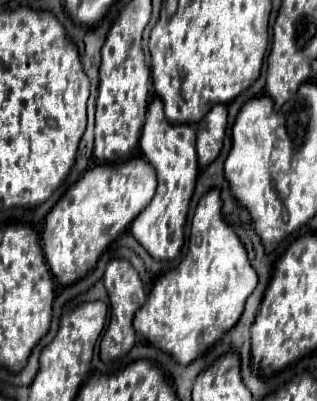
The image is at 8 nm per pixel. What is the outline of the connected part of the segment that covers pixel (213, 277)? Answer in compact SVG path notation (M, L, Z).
M218 190L202 196L192 222L188 254L174 270L154 282L146 304L134 318L134 328L182 366L194 362L236 326L246 298L256 288L256 272L248 262L242 242L224 222L220 206Z

